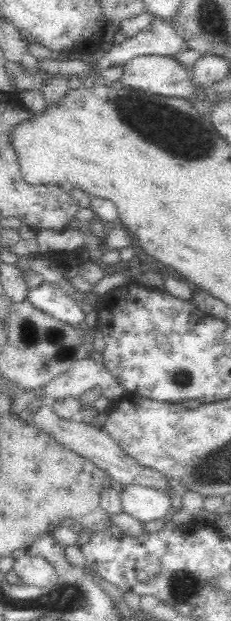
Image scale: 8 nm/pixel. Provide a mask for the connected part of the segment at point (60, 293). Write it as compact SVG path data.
M44 281L40 287L30 289L28 300L43 312L75 328L80 328L87 317L82 305L54 283Z

